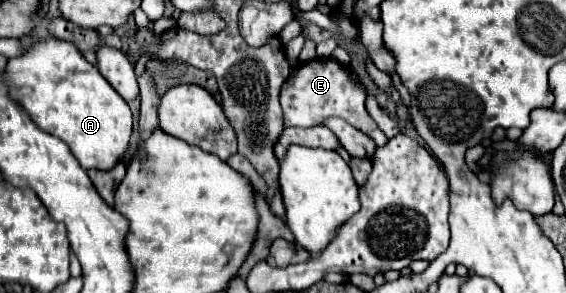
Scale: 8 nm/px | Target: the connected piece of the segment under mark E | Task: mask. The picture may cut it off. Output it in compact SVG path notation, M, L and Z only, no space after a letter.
M317 57L309 63L301 63L295 77L289 79L281 89L281 107L285 127L313 127L321 125L327 117L341 117L355 129L367 133L375 145L385 145L389 141L365 109L365 87L349 75L347 67L339 65L331 57Z

